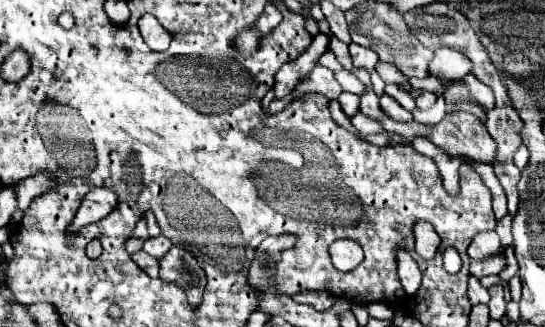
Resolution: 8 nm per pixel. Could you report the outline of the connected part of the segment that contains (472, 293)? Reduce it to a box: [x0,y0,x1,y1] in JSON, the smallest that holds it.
[467,277,490,305]

